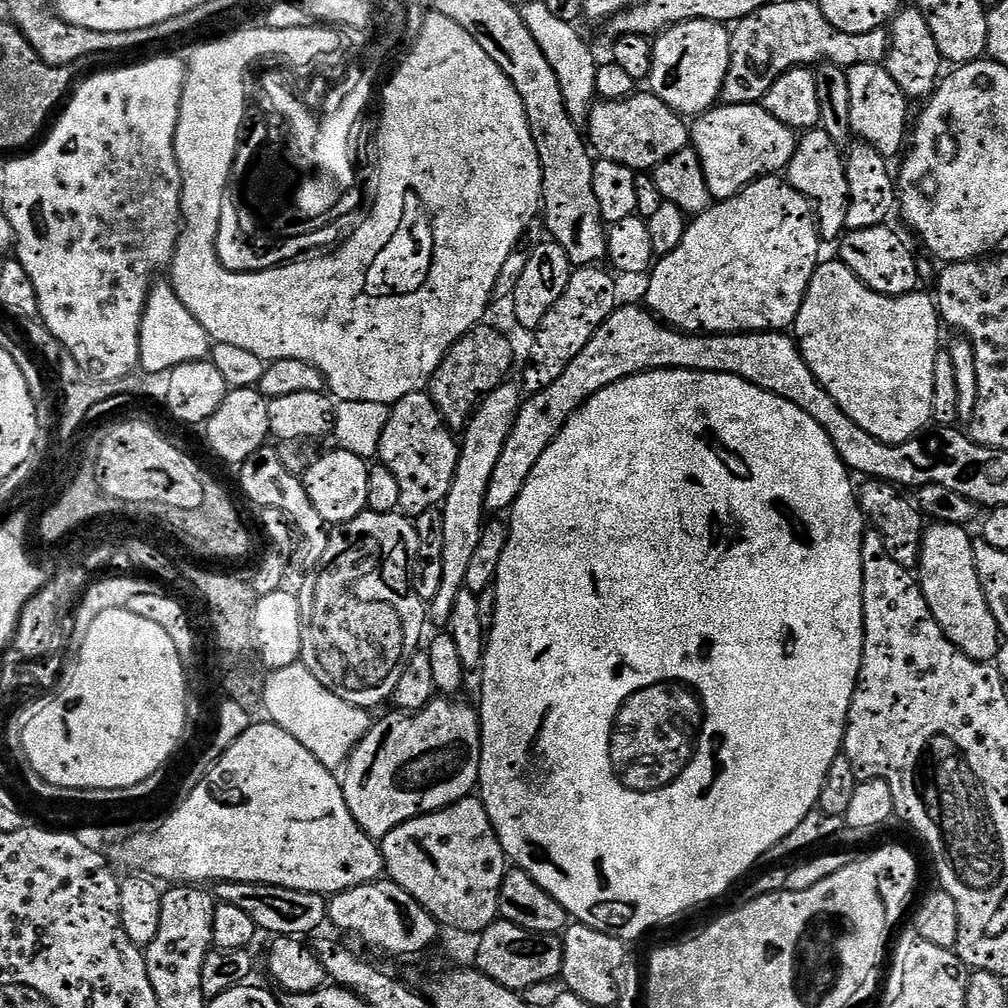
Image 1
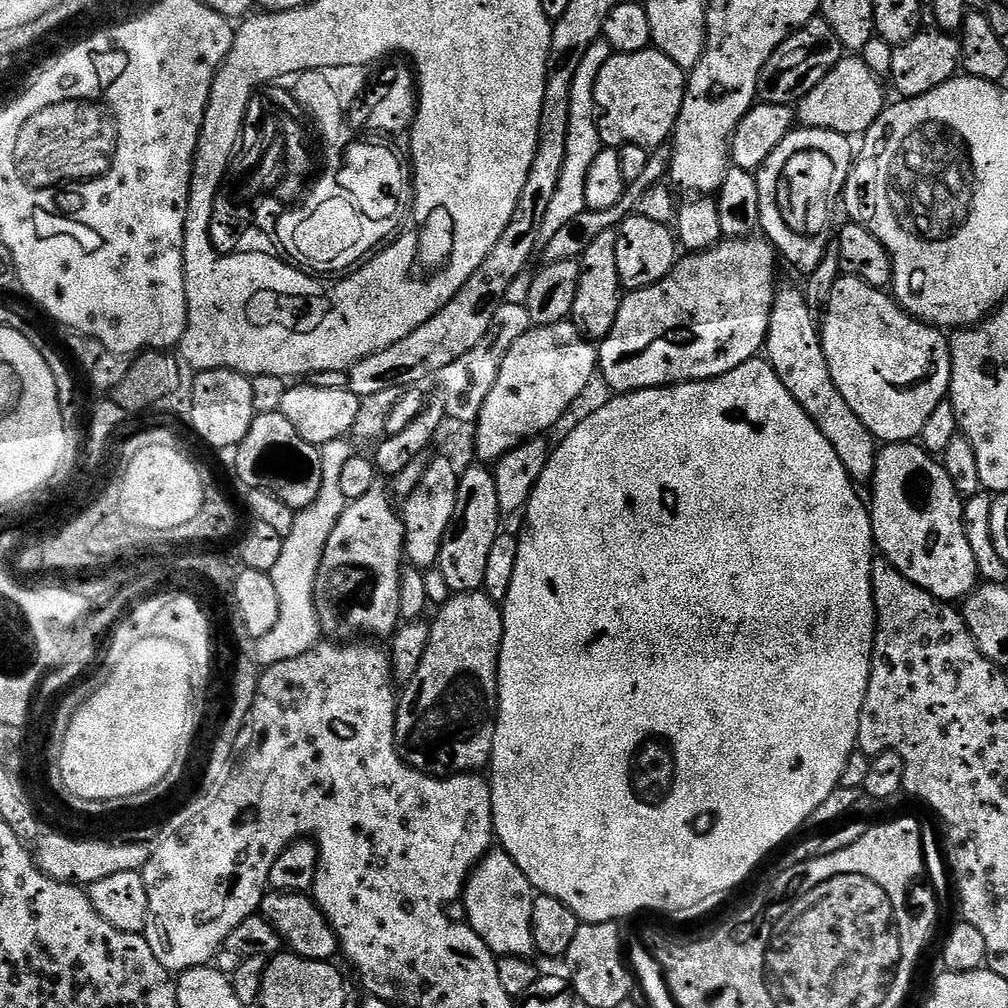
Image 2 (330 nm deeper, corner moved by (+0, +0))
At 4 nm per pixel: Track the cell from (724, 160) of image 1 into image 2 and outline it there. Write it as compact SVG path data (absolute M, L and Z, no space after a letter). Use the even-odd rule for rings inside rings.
M856 54L845 55L836 63L834 70L801 98L798 105L798 120L805 128L825 128L841 132L849 138L867 132L868 128L886 107L884 88L881 77L866 64L863 58Z

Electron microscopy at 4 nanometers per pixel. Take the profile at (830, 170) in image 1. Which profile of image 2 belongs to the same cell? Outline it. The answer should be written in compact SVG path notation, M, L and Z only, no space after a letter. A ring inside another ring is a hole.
M797 127L789 132L782 142L778 142L778 150L766 158L766 162L755 173L758 182L758 210L760 211L759 231L763 233L769 244L792 268L802 274L812 273L822 262L823 254L830 241L828 231L832 228L832 211L838 208L844 195L844 187L852 169L854 144L847 136L825 128Z

